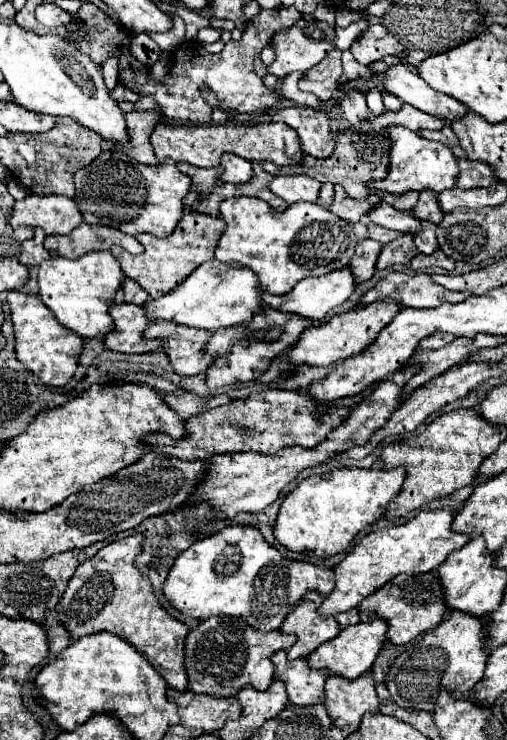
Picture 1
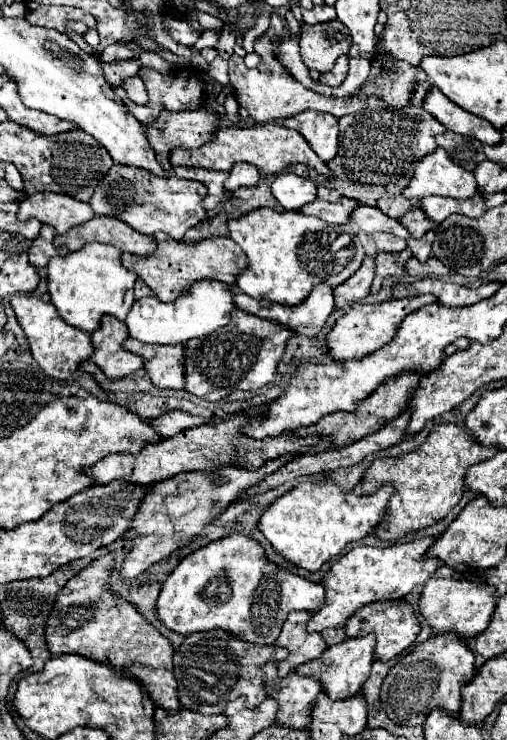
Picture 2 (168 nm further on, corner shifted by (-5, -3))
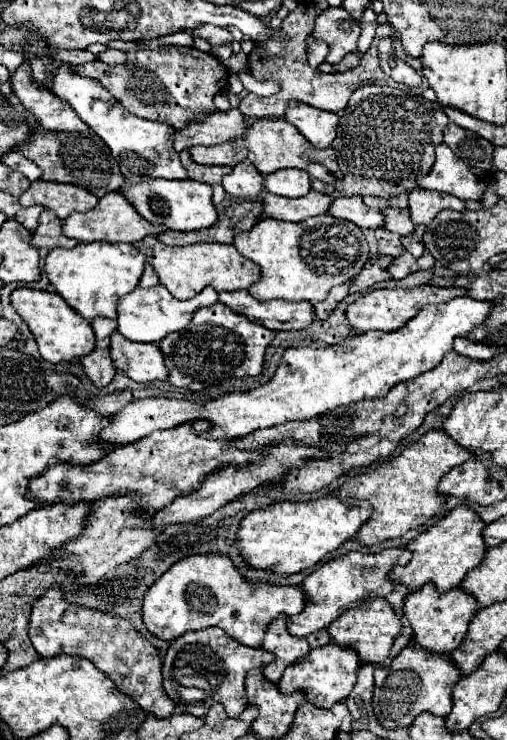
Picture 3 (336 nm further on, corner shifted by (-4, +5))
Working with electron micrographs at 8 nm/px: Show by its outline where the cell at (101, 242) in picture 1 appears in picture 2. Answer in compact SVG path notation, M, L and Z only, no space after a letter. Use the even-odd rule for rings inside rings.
M94 217L88 223L54 237L56 247L66 247L70 253L82 249L86 243L106 243L118 247L120 251L128 251L134 255L148 255L156 251L154 237L136 233L132 227L112 219L112 217Z

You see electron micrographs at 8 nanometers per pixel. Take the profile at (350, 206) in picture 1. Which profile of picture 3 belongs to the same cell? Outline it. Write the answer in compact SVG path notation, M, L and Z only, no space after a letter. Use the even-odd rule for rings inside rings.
M311 189L307 195L299 199L283 199L279 195L265 193L263 195L263 211L259 219L273 217L281 221L303 221L311 215L321 215L327 211L327 205L333 201L333 197L323 195L315 189Z

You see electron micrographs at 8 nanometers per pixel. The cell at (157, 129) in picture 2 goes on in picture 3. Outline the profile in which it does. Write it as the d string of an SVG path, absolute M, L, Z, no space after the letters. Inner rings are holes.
M239 109L215 111L203 121L187 125L187 129L175 133L175 149L183 151L195 145L217 145L225 141L241 139L247 133L245 115Z

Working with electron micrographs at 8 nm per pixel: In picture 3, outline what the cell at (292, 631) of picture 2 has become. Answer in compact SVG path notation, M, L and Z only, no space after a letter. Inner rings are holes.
M277 617L267 627L261 649L267 649L275 655L275 659L263 669L263 677L271 683L279 683L283 671L311 651L309 643L303 637L291 637L287 633L287 617Z

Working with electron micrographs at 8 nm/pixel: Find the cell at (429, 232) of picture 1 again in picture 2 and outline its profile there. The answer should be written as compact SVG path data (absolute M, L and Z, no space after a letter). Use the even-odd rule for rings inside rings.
M410 237L408 239L408 249L412 249L414 257L418 261L428 261L430 257L430 251L432 251L432 245L422 237L422 239L416 239L416 237Z

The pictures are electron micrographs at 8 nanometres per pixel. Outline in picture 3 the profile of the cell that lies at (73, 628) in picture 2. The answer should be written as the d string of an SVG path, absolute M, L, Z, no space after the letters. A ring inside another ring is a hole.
M55 585L35 601L29 623L29 639L39 657L75 655L89 659L103 671L121 693L127 693L145 713L153 717L171 717L173 701L163 693L161 685L161 657L159 651L143 639L129 621L71 605L63 599L61 589Z

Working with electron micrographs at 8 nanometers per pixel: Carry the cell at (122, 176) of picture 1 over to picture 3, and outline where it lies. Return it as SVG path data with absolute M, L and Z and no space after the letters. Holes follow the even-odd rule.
M125 181L121 189L129 201L135 205L139 215L155 225L165 225L167 229L173 231L197 231L197 229L207 229L217 223L217 211L211 201L213 189L205 183L197 181Z

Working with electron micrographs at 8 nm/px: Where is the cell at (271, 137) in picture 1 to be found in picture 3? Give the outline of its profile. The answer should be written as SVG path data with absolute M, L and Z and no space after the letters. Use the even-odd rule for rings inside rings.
M259 119L255 121L247 135L239 141L227 141L221 145L211 145L211 147L191 147L191 157L201 163L201 165L227 165L227 167L235 167L237 163L249 159L261 175L269 175L273 171L279 169L287 169L287 167L295 167L295 169L307 169L309 161L311 163L321 163L325 165L333 175L341 175L337 169L337 161L335 161L335 151L331 147L327 149L315 149L297 129L295 125L291 125L285 119Z

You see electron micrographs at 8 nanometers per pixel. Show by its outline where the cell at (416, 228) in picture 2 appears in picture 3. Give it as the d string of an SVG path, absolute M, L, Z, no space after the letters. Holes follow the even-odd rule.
M383 209L383 215L385 215L385 229L391 231L391 233L397 233L397 235L403 235L403 237L411 237L413 235L413 229L415 225L409 221L409 215L407 215L407 209Z

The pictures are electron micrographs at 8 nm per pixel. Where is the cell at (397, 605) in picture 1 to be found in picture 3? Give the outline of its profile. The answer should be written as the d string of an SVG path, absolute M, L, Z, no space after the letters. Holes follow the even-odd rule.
M371 599L371 601L363 603L363 607L349 609L347 613L343 613L339 619L335 619L327 627L327 631L337 645L353 649L359 655L361 663L375 665L375 663L383 663L387 659L387 655L393 647L393 641L401 635L401 623L385 599Z

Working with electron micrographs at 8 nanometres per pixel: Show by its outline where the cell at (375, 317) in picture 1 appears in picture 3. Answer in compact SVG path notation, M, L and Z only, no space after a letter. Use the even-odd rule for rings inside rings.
M423 285L417 289L407 289L407 287L393 287L393 289L375 289L365 295L361 295L355 303L347 307L347 319L353 325L357 333L367 333L373 329L379 331L397 331L401 329L409 319L413 319L425 305L437 305L437 303L447 303L455 297L467 297L467 289L463 287L433 287L433 285Z

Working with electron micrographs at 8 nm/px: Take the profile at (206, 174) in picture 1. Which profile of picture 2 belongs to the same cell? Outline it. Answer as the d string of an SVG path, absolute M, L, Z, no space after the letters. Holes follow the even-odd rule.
M174 167L176 177L182 179L194 179L206 185L208 193L202 201L204 209L214 209L218 203L222 203L224 199L224 181L228 177L228 173L224 171L210 171L210 169L200 169L200 167Z

